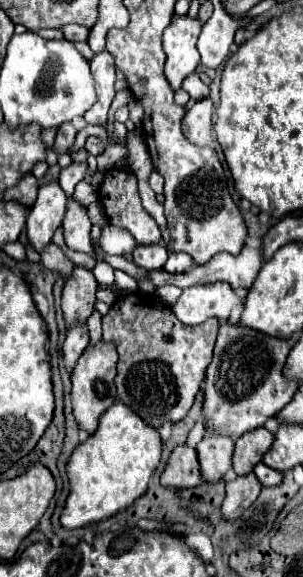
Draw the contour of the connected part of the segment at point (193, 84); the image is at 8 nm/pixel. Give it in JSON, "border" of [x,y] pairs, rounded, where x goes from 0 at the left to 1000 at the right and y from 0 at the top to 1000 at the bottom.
{"border":[[[630,128],[624,135],[611,135],[611,142],[597,146],[597,153],[617,156],[624,166],[644,170],[644,173],[663,173],[663,170],[690,166],[690,153],[683,153],[683,146],[670,146],[670,142],[657,139],[650,128]]]}

